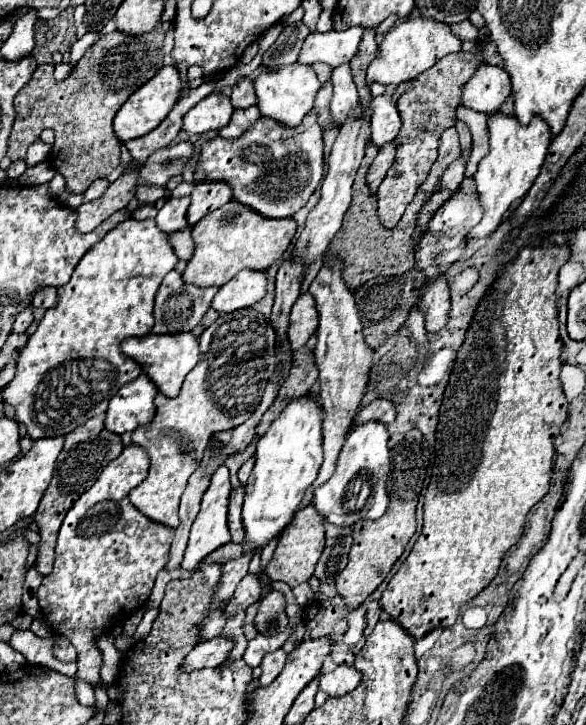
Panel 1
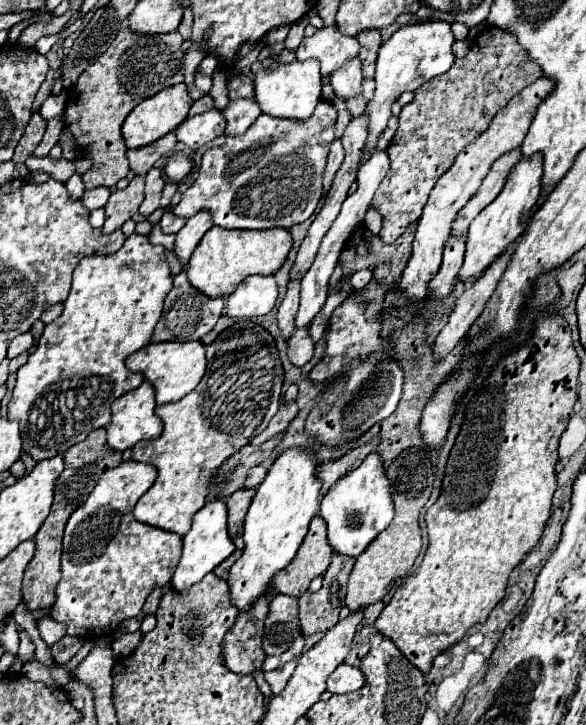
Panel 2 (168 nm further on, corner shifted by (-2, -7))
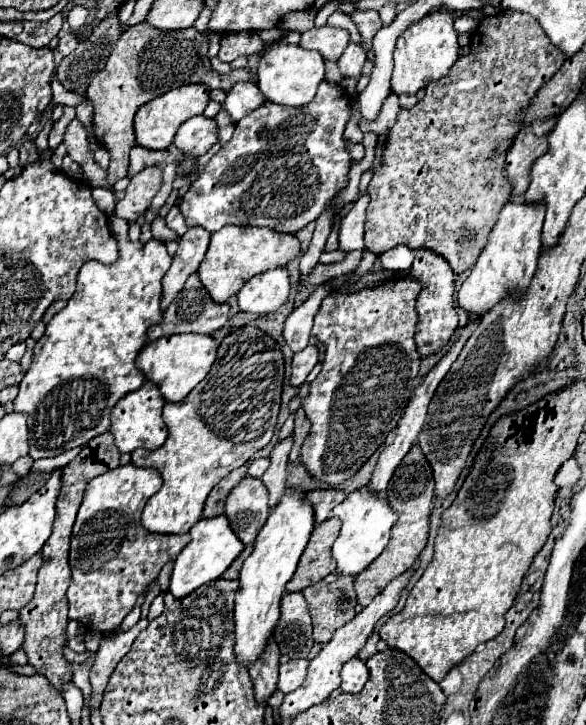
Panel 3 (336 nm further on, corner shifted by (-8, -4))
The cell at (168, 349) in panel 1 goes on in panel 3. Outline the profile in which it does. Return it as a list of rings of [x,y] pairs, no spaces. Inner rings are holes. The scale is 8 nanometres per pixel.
[[[173,334],[147,342],[137,356],[137,368],[147,380],[155,382],[167,402],[181,402],[185,396],[209,374],[217,358],[217,342],[211,336],[201,334]]]

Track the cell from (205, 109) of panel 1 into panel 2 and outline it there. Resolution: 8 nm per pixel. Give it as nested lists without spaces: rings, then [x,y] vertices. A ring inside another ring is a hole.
[[[211,109],[201,115],[185,119],[177,127],[177,139],[181,143],[185,143],[189,149],[197,151],[199,147],[211,143],[215,137],[223,135],[225,125],[227,125],[227,121],[225,121],[223,113],[219,109]]]

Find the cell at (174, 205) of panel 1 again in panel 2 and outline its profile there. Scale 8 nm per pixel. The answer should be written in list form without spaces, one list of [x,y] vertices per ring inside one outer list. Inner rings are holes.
[[[165,211],[165,215],[159,221],[159,227],[163,233],[179,233],[179,229],[185,225],[185,217],[177,217],[173,211]]]

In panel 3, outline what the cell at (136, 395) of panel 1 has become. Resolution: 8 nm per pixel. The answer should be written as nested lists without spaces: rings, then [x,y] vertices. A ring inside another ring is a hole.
[[[145,380],[139,390],[129,392],[125,398],[121,398],[121,402],[117,402],[117,406],[111,410],[109,432],[113,434],[115,444],[121,454],[133,452],[135,448],[157,450],[163,446],[163,442],[167,440],[167,426],[163,424],[163,418],[161,418],[163,406],[165,406],[165,400],[161,392],[157,390],[157,384],[153,384],[151,380]]]

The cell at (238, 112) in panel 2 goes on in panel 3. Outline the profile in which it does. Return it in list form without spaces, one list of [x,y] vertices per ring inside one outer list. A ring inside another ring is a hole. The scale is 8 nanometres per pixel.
[[[247,80],[247,82],[237,82],[227,92],[227,100],[223,102],[223,108],[229,112],[233,122],[237,122],[243,116],[247,116],[249,112],[257,110],[257,106],[261,106],[263,100],[265,98],[263,98],[261,90],[257,88],[257,84],[253,80]]]

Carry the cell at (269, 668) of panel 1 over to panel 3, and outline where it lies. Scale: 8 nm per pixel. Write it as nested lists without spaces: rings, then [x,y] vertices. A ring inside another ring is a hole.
[[[289,660],[279,668],[279,690],[283,694],[293,692],[299,688],[307,676],[307,660]]]

